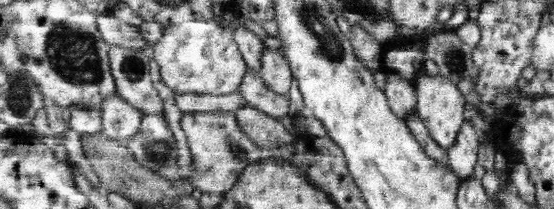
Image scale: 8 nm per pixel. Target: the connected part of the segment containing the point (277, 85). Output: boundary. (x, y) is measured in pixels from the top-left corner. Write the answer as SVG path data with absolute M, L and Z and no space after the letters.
M265 48L260 76L268 90L281 96L288 95L293 79L288 62L280 56L280 52Z

